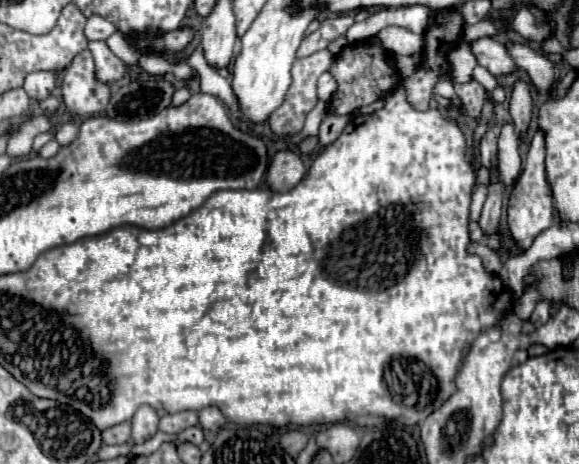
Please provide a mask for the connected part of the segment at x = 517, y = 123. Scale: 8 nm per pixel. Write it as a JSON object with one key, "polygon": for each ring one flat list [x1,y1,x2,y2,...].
{"polygon":[[518,80,514,86,512,98,510,98,510,114,512,114,514,128,518,130,520,136,524,136,530,124,530,116,532,116,532,98,530,98,528,84,522,80]]}

